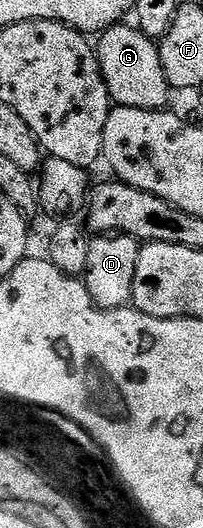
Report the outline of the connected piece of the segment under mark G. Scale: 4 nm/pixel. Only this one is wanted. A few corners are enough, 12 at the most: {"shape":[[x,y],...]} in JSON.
{"shape":[[130,23],[97,38],[114,105],[166,109],[155,38]]}

